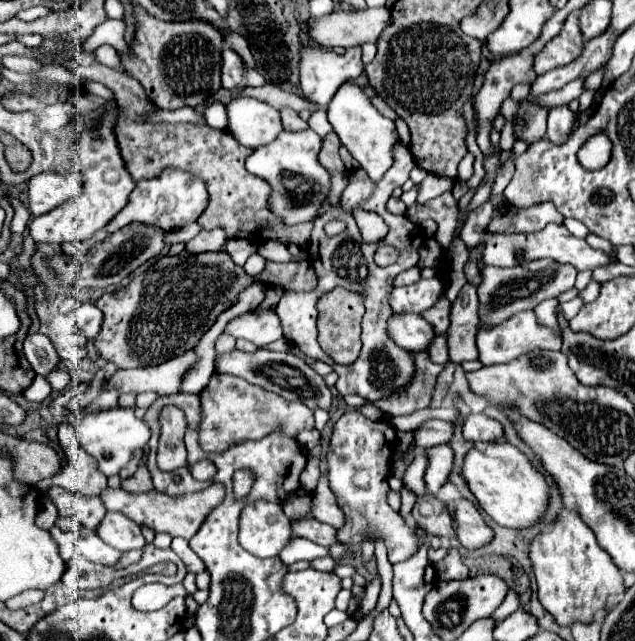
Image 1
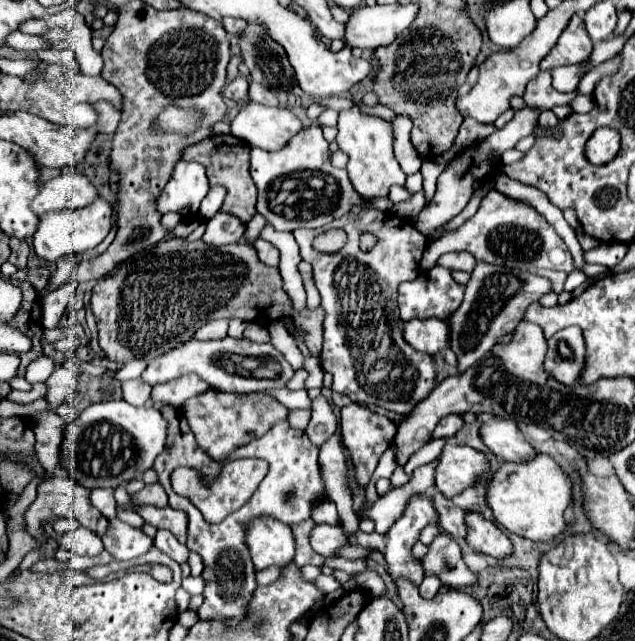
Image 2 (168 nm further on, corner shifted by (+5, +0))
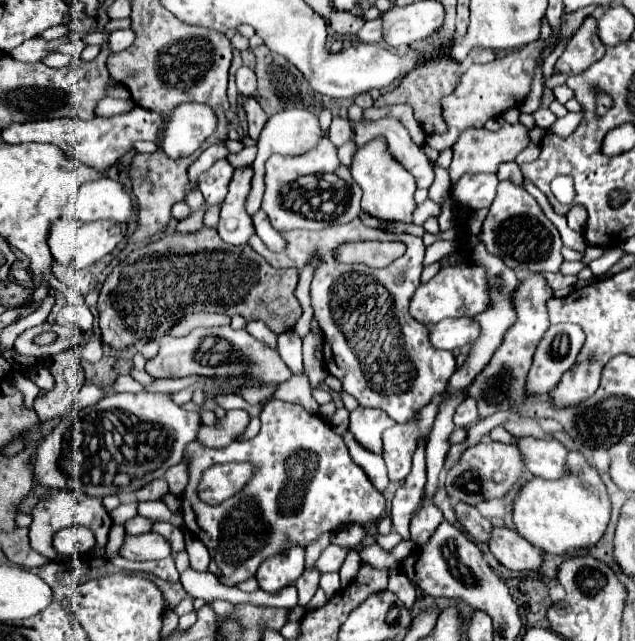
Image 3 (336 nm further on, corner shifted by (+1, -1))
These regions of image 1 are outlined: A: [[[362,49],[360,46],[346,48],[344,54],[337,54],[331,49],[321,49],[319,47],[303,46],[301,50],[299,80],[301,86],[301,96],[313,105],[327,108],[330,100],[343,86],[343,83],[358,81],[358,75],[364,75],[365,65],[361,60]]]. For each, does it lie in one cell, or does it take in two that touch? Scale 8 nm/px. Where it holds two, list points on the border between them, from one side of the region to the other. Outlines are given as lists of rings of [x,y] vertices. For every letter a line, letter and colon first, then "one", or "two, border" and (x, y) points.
A: one

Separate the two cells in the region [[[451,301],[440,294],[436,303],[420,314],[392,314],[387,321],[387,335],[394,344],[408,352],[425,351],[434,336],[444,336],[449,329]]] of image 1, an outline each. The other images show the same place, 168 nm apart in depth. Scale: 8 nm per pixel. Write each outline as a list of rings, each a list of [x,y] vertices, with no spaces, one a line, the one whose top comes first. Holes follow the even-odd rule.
[[[440,294],[436,303],[419,315],[423,317],[428,323],[432,324],[435,336],[444,336],[449,329],[450,319],[449,313],[451,311],[451,301]]]
[[[392,314],[387,321],[387,335],[398,347],[420,352],[426,350],[435,333],[432,324],[419,314]]]

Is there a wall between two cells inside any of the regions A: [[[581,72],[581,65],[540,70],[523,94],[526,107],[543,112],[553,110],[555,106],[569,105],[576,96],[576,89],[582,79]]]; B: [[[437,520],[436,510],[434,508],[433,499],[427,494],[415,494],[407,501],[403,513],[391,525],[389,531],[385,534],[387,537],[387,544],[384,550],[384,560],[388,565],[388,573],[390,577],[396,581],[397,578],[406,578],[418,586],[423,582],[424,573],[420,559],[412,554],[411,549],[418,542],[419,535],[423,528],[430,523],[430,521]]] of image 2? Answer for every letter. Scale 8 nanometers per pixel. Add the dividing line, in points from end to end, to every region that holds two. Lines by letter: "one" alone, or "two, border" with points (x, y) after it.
A: two, border (552, 70), (551, 84), (557, 90), (567, 93), (575, 92)
B: one

